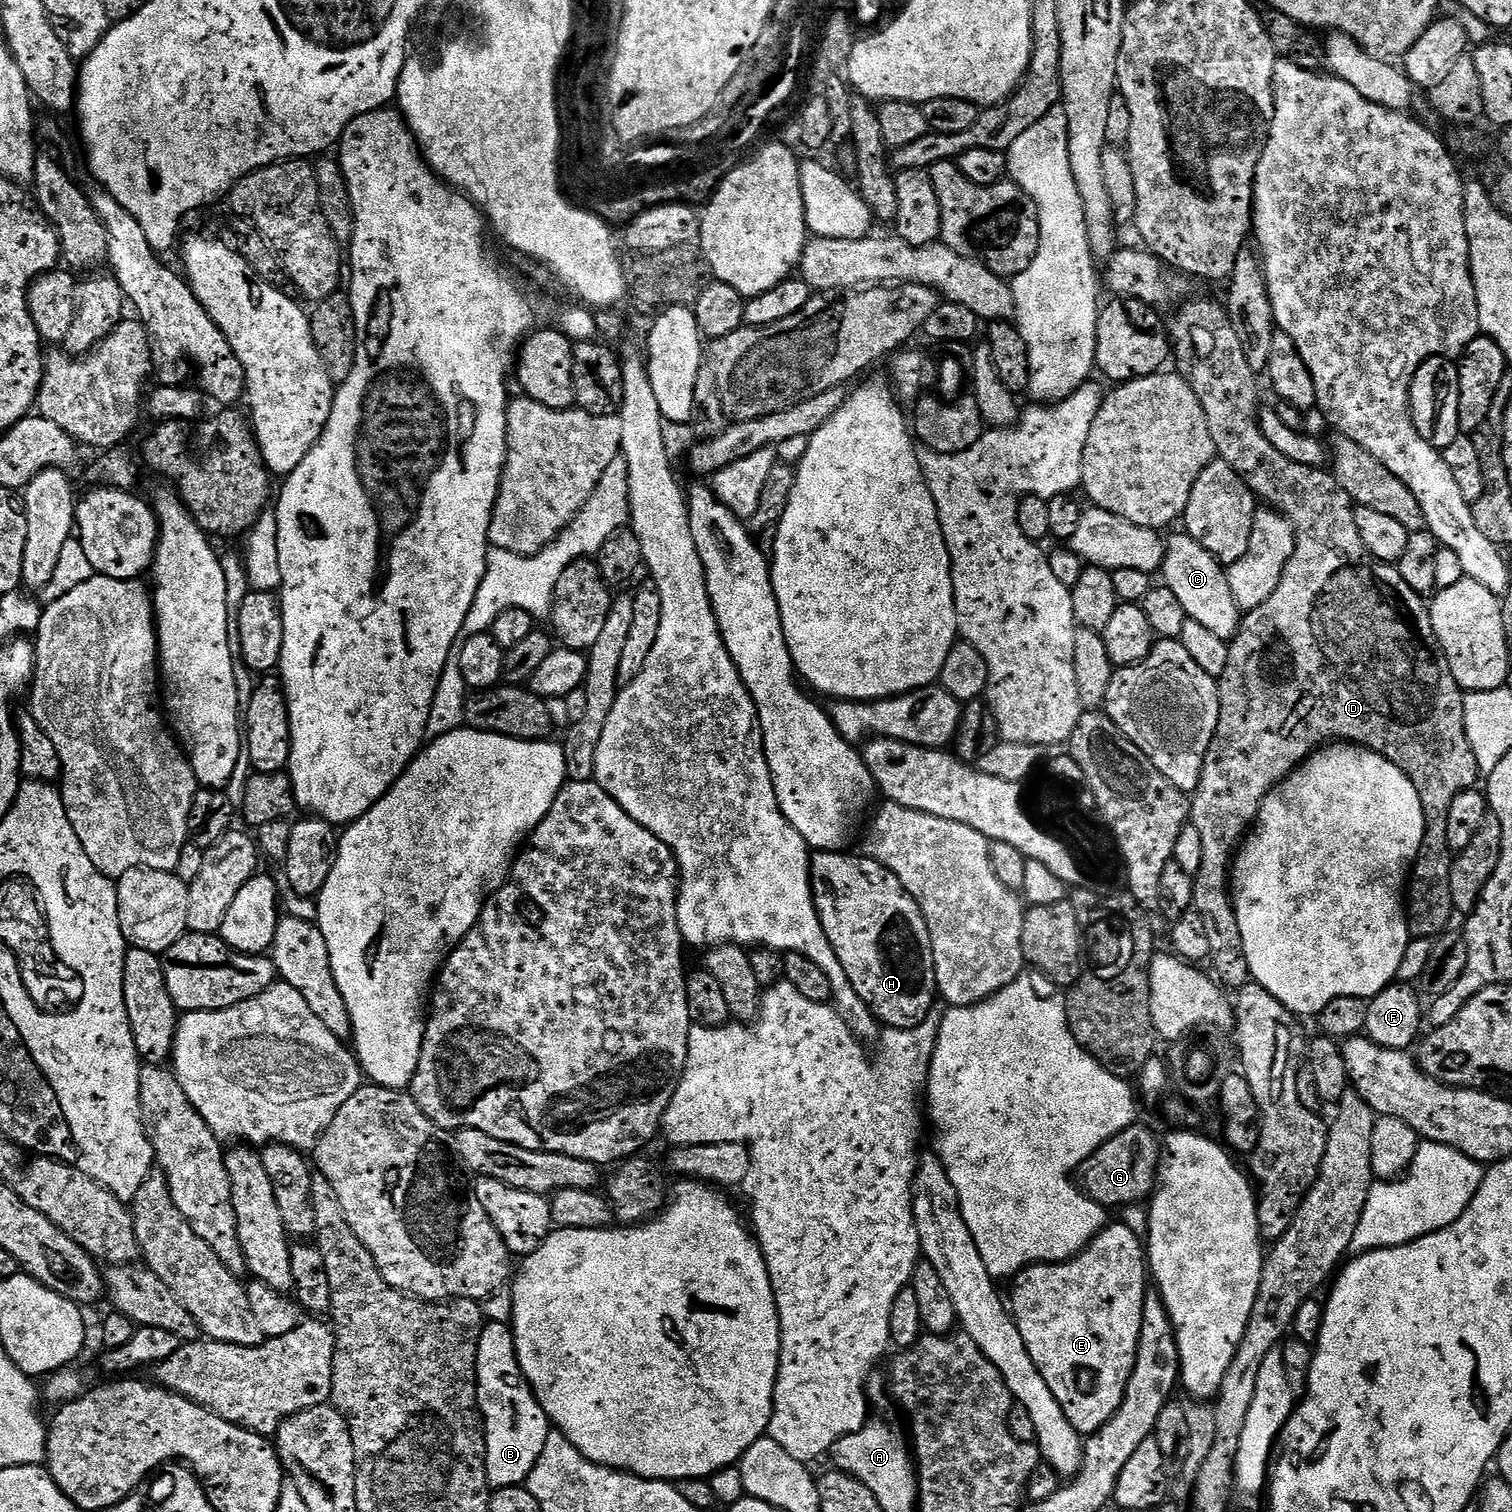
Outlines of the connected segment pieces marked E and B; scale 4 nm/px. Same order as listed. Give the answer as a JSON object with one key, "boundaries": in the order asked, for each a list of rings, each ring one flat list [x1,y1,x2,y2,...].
{"boundaries":[[[1112,1222,1105,1226,1072,1259,1064,1260,1061,1264,1032,1264,1029,1268,1023,1268,1022,1271,1016,1273,1011,1281,1011,1284,1013,1284,1010,1311,1012,1319,1015,1320,1018,1326,1018,1334,1022,1334,1022,1342,1026,1342,1026,1350,1030,1354,1034,1366,1038,1366,1046,1386,1050,1386,1050,1394,1054,1394,1058,1406,1062,1406,1062,1414,1066,1414,1070,1426,1074,1426,1074,1430,1078,1433,1091,1434,1097,1432,1118,1410,1120,1399,1124,1396,1124,1387,1128,1385,1128,1379,1136,1361,1136,1347,1138,1346,1140,1331,1142,1330,1142,1314,1144,1313,1144,1298,1146,1295,1144,1280,1146,1284,1146,1248,1142,1243,1142,1237,1134,1234,1134,1230,1130,1230,1130,1226,1126,1226,1122,1222,1116,1222,1116,1224]],[[485,1323,482,1334,478,1338,478,1358,476,1359,476,1404,480,1407,480,1418,484,1425,484,1441,486,1442,486,1478,493,1489,514,1488,523,1485,534,1470,534,1462,538,1462,538,1454,542,1454,542,1446,546,1446,546,1438,550,1431,548,1415,536,1400,524,1371,516,1357,516,1340,512,1337,511,1327,507,1323]]]}

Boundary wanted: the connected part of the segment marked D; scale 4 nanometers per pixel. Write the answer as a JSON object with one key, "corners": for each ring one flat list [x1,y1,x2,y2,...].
{"corners":[[1189,299,1187,302,1181,303,1179,307,1175,309,1176,317,1173,318,1172,324,1170,320,1170,344,1174,349,1174,368,1175,371,1180,373,1182,379,1188,381,1190,390,1194,390,1194,394,1198,394,1198,402,1202,402,1202,410,1206,414,1206,426,1210,426,1210,438,1214,442,1216,447,1216,454,1219,459,1224,460,1228,465,1230,465,1237,474,1242,478,1242,482,1246,482,1246,486,1252,491,1253,496,1256,497,1257,501,1263,502,1267,507,1285,515,1288,517,1288,521,1292,524,1293,530,1296,532,1296,549,1294,554,1290,558,1290,562,1286,562,1286,570,1282,570,1282,582,1278,582,1278,590,1274,590,1274,594,1270,594,1270,598,1266,598,1266,602,1262,602,1262,606,1251,609,1241,619,1240,628,1237,630,1235,636,1232,637,1228,645,1228,657,1226,658,1226,670,1220,677,1218,677,1218,683,1220,686,1220,713,1218,714,1218,730,1214,734,1214,738,1210,742,1210,750,1206,750,1206,758,1204,759,1204,765,1202,766,1202,774,1200,775,1200,781,1196,787,1195,792,1191,793,1190,796,1190,822,1194,826,1194,830,1198,830,1199,836,1202,838,1202,866,1198,866,1198,874,1193,879,1192,885,1194,886,1194,898,1192,899,1192,907,1198,914,1198,918,1202,918,1203,928,1206,930,1207,940,1210,941,1210,954,1207,958,1207,963,1212,964,1211,971,1214,973,1215,979,1219,981,1225,989,1228,990,1238,990,1243,984,1249,983,1250,973,1248,970,1248,963,1244,957,1244,947,1242,946,1242,936,1238,930,1238,922,1236,921,1236,911,1232,905,1232,893,1230,891,1230,869,1232,867,1232,862,1234,859,1234,853,1239,849,1242,841,1245,839,1246,833,1253,827,1256,815,1260,812,1260,807,1262,802,1268,796,1268,791,1271,788,1275,788,1285,776,1288,776,1297,768,1299,764,1304,763,1317,748,1327,745,1329,742,1351,742,1353,744,1358,744,1362,748,1368,748,1372,752,1376,752,1380,756,1384,756,1390,762,1394,762,1394,766,1398,766,1398,770,1402,770,1406,774,1406,778,1410,778,1410,782,1414,782,1414,790,1418,790,1418,798,1422,802,1422,814,1424,815,1424,837,1422,838,1422,846,1418,850,1416,855,1416,862,1412,865,1411,873,1406,881,1406,915,1408,918,1408,935,1412,938,1435,938,1445,931,1449,927,1448,919,1454,916,1454,909,1452,906,1452,899,1450,898,1450,870,1452,869,1452,858,1454,853,1450,850,1450,842,1446,842,1446,818,1450,815,1450,805,1454,803,1454,798,1458,798,1458,794,1462,794,1468,788,1477,787,1478,777,1481,775,1478,770,1478,762,1474,758,1474,750,1470,746,1470,742,1466,738,1466,726,1464,725,1464,697,1465,693,1458,686,1458,682,1454,678,1454,674,1450,670,1450,666,1446,662,1444,653,1440,651,1440,646,1436,642,1436,635,1432,629,1432,614,1429,605,1426,603,1425,597,1420,596,1414,590,1410,590,1410,586,1406,586,1406,582,1402,582,1402,574,1400,573,1399,567,1390,564,1381,564,1379,560,1373,560,1372,555,1364,549,1364,543,1362,538,1358,534,1358,526,1354,522,1354,505,1350,494,1346,494,1346,490,1342,490,1342,486,1338,486,1335,476,1332,475,1331,471,1325,470,1323,467,1311,468,1310,466,1302,466,1298,462,1290,462,1290,458,1286,458,1286,454,1278,454,1278,450,1274,450,1274,446,1270,446,1270,442,1266,442,1266,436,1262,434,1260,429,1260,421,1258,419,1258,403,1256,404,1256,380,1258,380,1257,373,1250,370,1250,362,1246,362,1246,354,1242,350,1242,342,1238,342,1238,334,1234,334,1234,326,1228,321,1228,314,1223,303,1215,304,1212,300,1192,300]]}

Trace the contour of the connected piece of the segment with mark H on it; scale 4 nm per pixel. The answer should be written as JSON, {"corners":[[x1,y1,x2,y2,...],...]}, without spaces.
{"corners":[[817,851,811,857,812,901,816,907,818,918,822,922,822,930,826,934,838,962,842,962,842,970,846,970,846,978,850,982,850,986,854,986,858,998,862,998,862,1002,866,1002,866,1006,872,1011,877,1021,888,1028,916,1028,926,1017,933,1015,932,1003,937,1003,938,1000,934,958,932,957,932,947,930,946,930,930,926,926,926,918,922,918,922,910,918,906,918,902,914,902,914,898,904,889,902,882,898,882,898,878,890,870,886,870,886,866,882,866,878,861,871,860,870,857,863,854,857,854,857,856,848,855,847,851]]}

